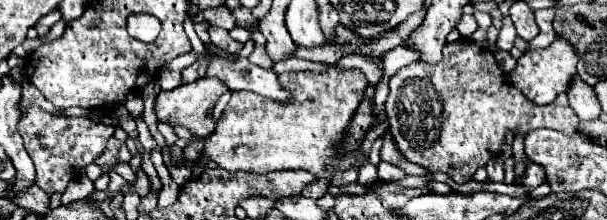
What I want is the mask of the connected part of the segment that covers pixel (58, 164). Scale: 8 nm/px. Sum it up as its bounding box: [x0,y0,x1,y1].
[18,107,118,195]

